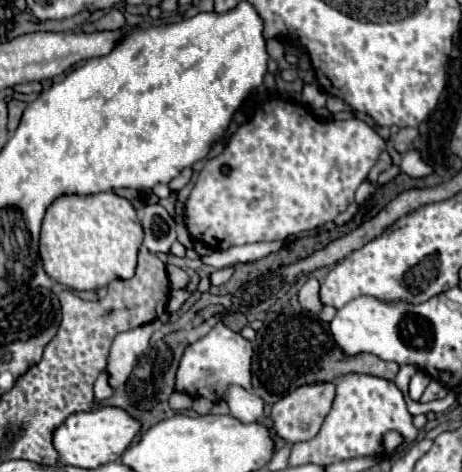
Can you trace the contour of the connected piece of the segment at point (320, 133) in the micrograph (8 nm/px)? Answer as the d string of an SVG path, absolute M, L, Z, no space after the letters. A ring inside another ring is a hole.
M275 100L271 102L269 106L265 104L263 110L257 110L253 114L253 118L245 124L241 124L235 134L229 138L227 146L223 148L223 152L215 158L211 158L203 170L199 172L197 176L197 182L187 198L187 204L185 204L185 222L187 222L187 228L189 228L189 234L193 240L197 242L203 242L205 246L213 248L213 250L225 250L225 248L231 248L231 246L237 246L237 244L253 244L253 242L273 242L273 240L287 240L291 236L297 236L301 232L307 232L307 230L315 230L319 226L323 226L325 222L331 222L337 214L345 212L347 206L353 202L353 196L355 196L355 190L357 186L367 178L369 170L375 166L379 154L385 150L385 140L369 126L365 124L363 120L357 120L357 118L351 118L351 120L317 120L303 104L295 104L295 102L287 102L287 100ZM223 166L229 168L227 174L223 174Z

